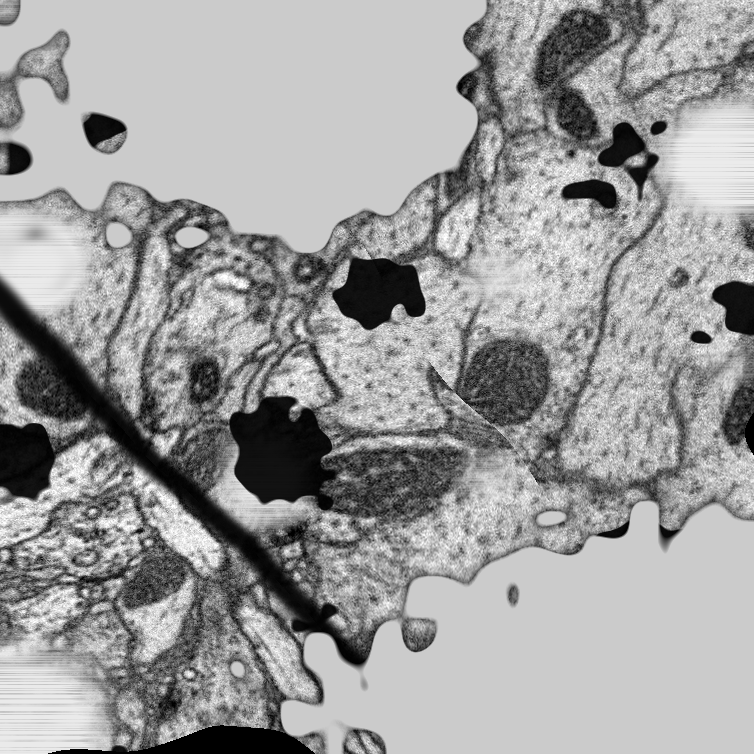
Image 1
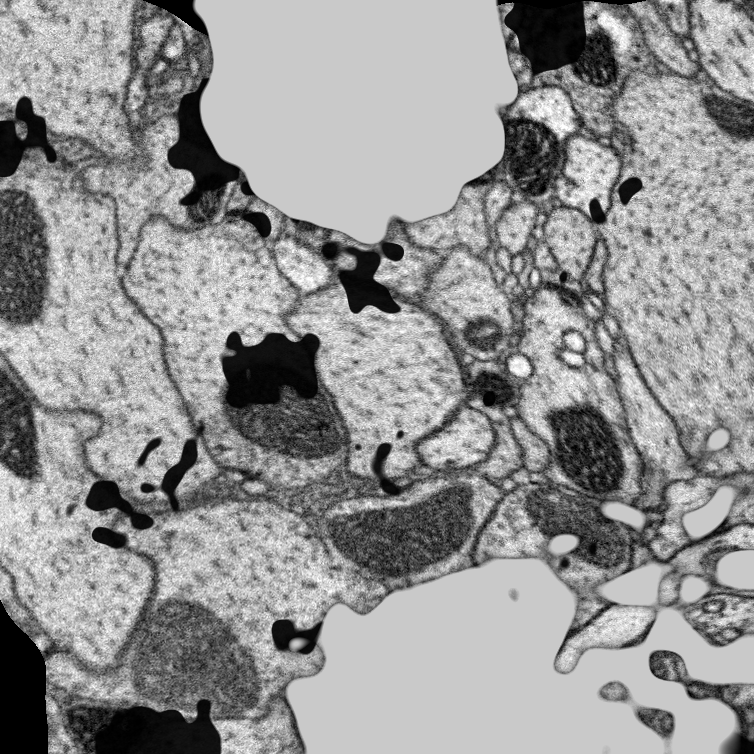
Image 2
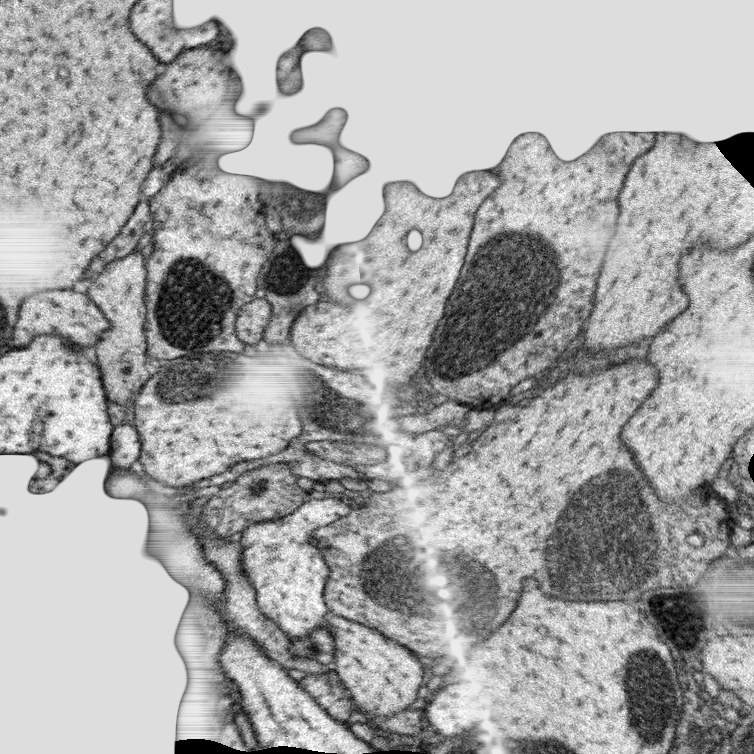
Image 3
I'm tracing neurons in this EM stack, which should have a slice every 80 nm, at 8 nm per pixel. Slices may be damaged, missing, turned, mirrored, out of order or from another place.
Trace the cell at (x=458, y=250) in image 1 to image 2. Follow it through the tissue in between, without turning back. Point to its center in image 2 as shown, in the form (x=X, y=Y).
(x=300, y=262)

